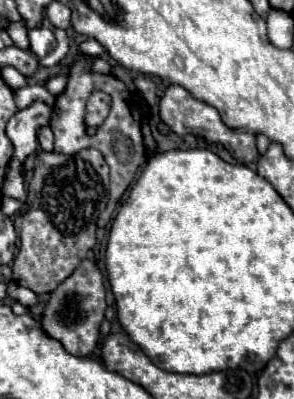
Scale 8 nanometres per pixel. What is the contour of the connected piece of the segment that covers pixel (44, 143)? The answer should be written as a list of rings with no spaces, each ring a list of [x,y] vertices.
[[[50,126],[40,128],[40,132],[38,132],[38,142],[40,142],[40,148],[42,148],[42,150],[52,150],[52,148],[54,148],[54,134],[52,134]]]

